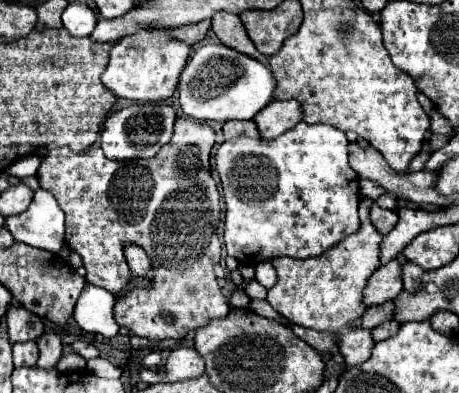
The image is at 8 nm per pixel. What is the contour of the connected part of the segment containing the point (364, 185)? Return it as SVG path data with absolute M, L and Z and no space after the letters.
M364 178L364 180L360 180L360 192L362 192L362 196L376 200L376 198L382 196L386 190L384 190L382 186L378 186L376 182L370 182L370 180Z

